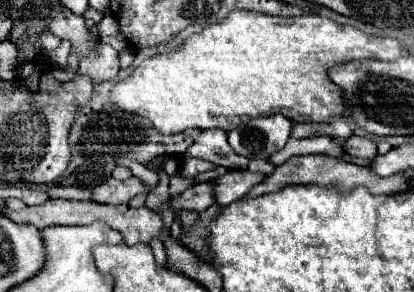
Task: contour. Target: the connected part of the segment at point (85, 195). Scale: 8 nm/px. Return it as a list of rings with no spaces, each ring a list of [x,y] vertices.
[[[52,187],[48,191],[50,197],[58,197],[58,199],[92,199],[92,189],[84,189],[84,187]]]

